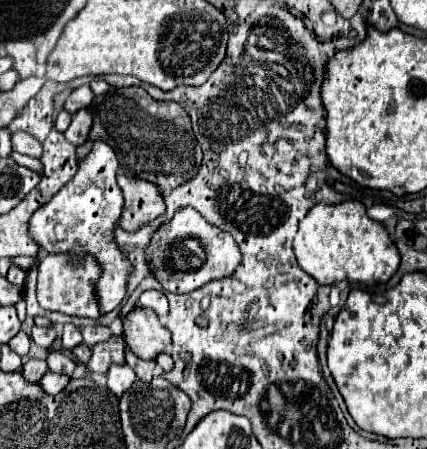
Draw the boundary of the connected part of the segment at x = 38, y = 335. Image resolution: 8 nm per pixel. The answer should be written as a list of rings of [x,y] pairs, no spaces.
[[[32,327],[32,341],[44,349],[48,349],[52,345],[52,341],[56,339],[56,329],[54,327]]]

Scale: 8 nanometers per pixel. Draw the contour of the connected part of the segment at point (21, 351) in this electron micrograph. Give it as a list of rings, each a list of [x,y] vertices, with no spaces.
[[[20,331],[16,337],[12,337],[10,341],[8,341],[8,345],[20,355],[20,357],[24,357],[24,355],[28,355],[28,349],[30,349],[30,339],[28,339],[28,335],[24,333],[24,331]]]

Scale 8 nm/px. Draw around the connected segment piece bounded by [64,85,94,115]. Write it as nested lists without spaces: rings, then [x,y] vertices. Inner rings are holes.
[[[88,85],[76,87],[76,89],[70,93],[70,97],[66,99],[64,109],[66,109],[66,111],[72,115],[74,111],[78,111],[78,109],[86,107],[86,105],[92,101],[92,97],[94,97],[94,93],[92,93],[92,89],[90,89]]]

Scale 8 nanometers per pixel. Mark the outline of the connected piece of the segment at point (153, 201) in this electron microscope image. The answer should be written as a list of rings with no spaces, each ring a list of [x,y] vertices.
[[[120,173],[116,181],[124,195],[124,211],[120,215],[122,229],[136,231],[138,225],[156,219],[160,213],[164,213],[164,201],[154,183],[132,179],[124,173]]]

